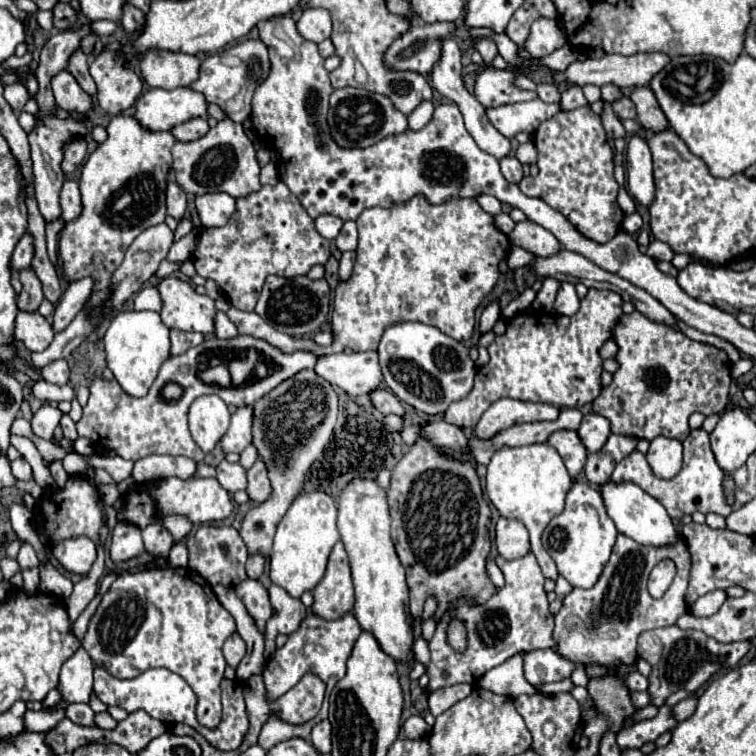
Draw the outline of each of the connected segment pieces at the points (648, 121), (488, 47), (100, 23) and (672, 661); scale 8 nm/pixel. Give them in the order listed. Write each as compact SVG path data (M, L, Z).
M636 88L630 98L636 104L638 110L638 124L652 132L664 132L668 130L668 120L658 106L658 100L654 98L654 92L650 88Z
M482 38L482 40L476 44L476 50L482 54L482 60L486 62L486 66L490 66L492 60L494 60L494 56L498 54L498 48L496 48L496 44L494 44L490 38Z
M98 20L91 22L91 29L93 33L103 39L113 34L116 28L117 24L110 20Z
M678 626L648 630L648 632L642 632L638 638L638 658L648 660L652 666L652 674L648 678L650 680L648 692L652 696L652 704L656 706L662 706L672 692L678 692L678 690L686 690L690 694L696 692L716 672L738 666L738 662L746 656L748 650L750 650L748 640L722 644L700 630L680 630Z

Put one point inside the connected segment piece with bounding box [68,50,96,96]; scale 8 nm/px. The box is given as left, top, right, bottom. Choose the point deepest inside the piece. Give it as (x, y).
(78, 66)

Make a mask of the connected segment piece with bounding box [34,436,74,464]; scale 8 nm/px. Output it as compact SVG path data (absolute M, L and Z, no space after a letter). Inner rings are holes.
M34 436L34 444L36 444L38 452L42 454L42 458L44 458L48 464L52 464L52 462L56 462L56 460L64 460L66 454L74 452L74 448L64 450L64 448L56 446L52 440L42 440L42 438L38 438L38 436Z

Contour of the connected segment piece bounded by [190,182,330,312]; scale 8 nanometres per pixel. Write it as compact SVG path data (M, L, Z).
M278 182L276 186L262 186L260 192L238 198L236 212L230 216L226 226L202 228L198 236L198 246L190 260L196 266L196 274L214 280L234 308L244 312L254 312L266 276L270 274L278 274L284 278L304 276L312 266L326 264L328 258L330 258L330 240L318 234L314 226L314 218L306 214L306 208L298 202L298 198L290 192L290 188L284 182Z

